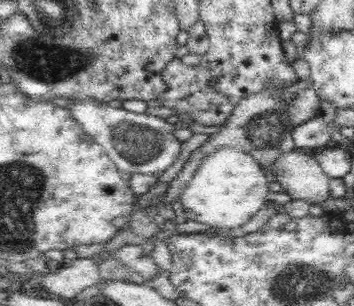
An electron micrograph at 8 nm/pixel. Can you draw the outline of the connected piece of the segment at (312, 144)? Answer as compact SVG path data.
M321 115L298 124L292 132L295 148L323 149L331 142L332 129Z

